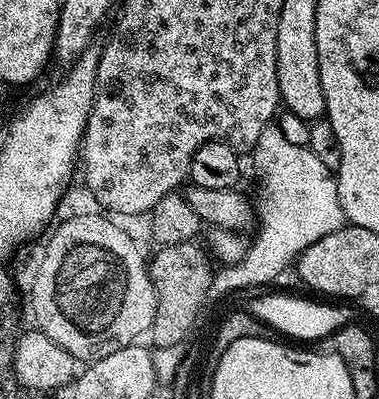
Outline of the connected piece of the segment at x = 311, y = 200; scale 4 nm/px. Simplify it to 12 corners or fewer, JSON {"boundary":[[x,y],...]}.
{"boundary":[[275,123],[251,150],[261,234],[210,298],[269,284],[346,224],[334,170]]}

